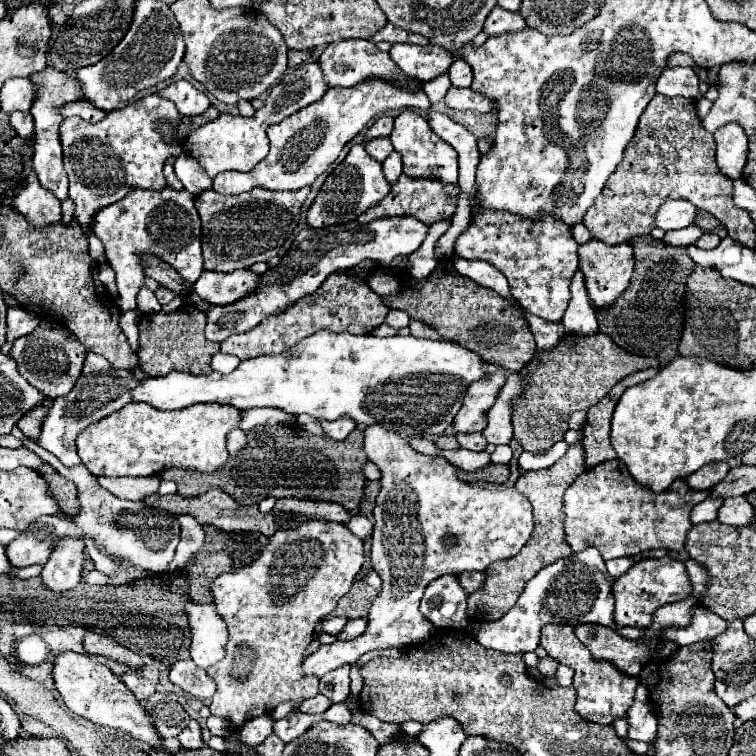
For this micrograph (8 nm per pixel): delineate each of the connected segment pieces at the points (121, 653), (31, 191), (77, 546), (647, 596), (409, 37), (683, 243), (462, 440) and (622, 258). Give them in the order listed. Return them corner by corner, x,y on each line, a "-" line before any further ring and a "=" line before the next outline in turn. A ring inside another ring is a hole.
86,631
84,633
84,649
88,653
96,653
96,655
104,655
116,661
122,661
130,667
136,667
136,653
132,653
128,647
116,643
114,639
106,637
106,635
96,635
94,631
=
30,171
28,179
24,181
18,197
14,199
12,207
26,217
26,221
40,229
60,221
60,201
54,195
48,195
44,187
40,187
34,171
=
64,537
56,543
42,569
44,585
52,591
68,591
80,583
84,561
84,541
=
666,555
662,559
644,559
644,561
634,563
622,577
614,581
612,593
616,599
614,603
616,605
614,609
616,625
646,629
652,625
652,615
658,607
688,599
692,595
692,583
690,583
684,563
=
386,23
384,29
372,35
372,41
388,41
388,43
416,43
416,45
428,45
428,39
424,35
408,33
392,23
=
690,225
686,229
678,229
678,231
664,233
662,241
666,245
674,245
674,247
688,247
688,245
694,245
700,237
702,237
702,233
698,233
698,227
=
458,433
456,437
458,437
460,447
470,449
470,451
484,451
488,445
482,433
=
590,239
588,243
578,247
580,255
580,271
584,275
586,291
594,307
608,307
614,303
614,299
628,287
632,269
634,269
634,255
630,245
606,245
598,239

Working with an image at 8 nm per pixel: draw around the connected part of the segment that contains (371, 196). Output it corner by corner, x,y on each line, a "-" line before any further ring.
352,145
350,153
346,159
328,175
326,183
322,185
318,197
314,199
312,207
308,209
306,223
310,227
330,227
330,225
340,225
346,221
354,221
360,213
364,213
368,207
376,205
390,193
390,183
386,181
382,173
382,163
372,159
364,145

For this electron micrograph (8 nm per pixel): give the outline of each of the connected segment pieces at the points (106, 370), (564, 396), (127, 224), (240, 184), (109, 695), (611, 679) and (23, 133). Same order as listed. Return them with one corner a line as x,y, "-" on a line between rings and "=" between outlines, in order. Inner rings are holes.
88,353
86,355
86,363
82,369
80,379
76,381
74,389
68,395
62,395
54,401
54,405
50,407
44,425
42,425
42,435
36,441
40,447
44,447
46,451
54,453
62,465
66,467
76,467
80,465
80,457
76,453
76,437
78,433
82,433
90,423
100,421
102,417
122,409
124,405
128,405
132,401
132,389
138,385
140,381
136,379
136,371
126,371
126,369
114,369
102,355
96,353
=
566,333
554,349
542,351
536,361
536,371
524,375
526,387
522,395
512,403
514,439
532,453
542,453
554,443
562,441
564,433
568,431
568,417
574,411
592,407
626,375
648,367
660,367
658,359
628,355
624,349
616,347
616,343
612,343
612,339
608,339
608,335
604,333
594,333
588,337
=
166,187
164,191
130,191
120,203
98,211
92,231
100,237
106,249
106,259
116,273
118,307
122,311
136,309
138,289
144,285
144,271
138,253
152,253
164,259
186,281
192,291
202,269
202,225
194,207
194,195
186,189
176,191
-
168,239
168,241
164,241
-
160,241
162,247
160,247
=
360,83
360,87
350,87
344,91
326,91
324,97
288,119
280,125
270,127
270,153
262,159
250,173
226,171
214,177
214,191
222,195
238,195
254,185
270,187
272,191
288,191
300,189
304,185
312,185
318,175
322,175
340,155
344,145
352,141
370,119
384,115
392,109
420,109
428,111
430,101
424,91
404,91
402,87
388,87
388,83
=
74,651
58,653
52,661
52,677
66,707
78,713
80,717
92,721
92,711
100,711
100,725
116,725
116,729
122,729
132,737
146,741
148,745
160,747
158,731
156,727
152,727
144,707
136,701
132,691
116,675
112,675
112,671
106,665
98,663
94,657
=
544,625
542,627
542,643
540,643
552,659
564,663
576,671
574,689
576,689
576,713
590,723
610,725
614,719
624,717
628,707
632,705
636,685
640,683
636,677
628,677
608,661
594,661
590,651
576,639
574,629
570,625
=
12,113
10,115
10,125
18,133
22,141
30,141
34,137
34,121
32,115
22,115
22,113

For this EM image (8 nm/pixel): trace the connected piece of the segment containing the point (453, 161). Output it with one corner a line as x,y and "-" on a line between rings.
404,109
396,121
394,121
394,131
390,135
394,151
402,155
404,163
404,173
410,177
436,177
442,179
444,183
456,183
458,181
458,153
454,147
450,147
444,139
440,139
428,125
428,121
410,109

